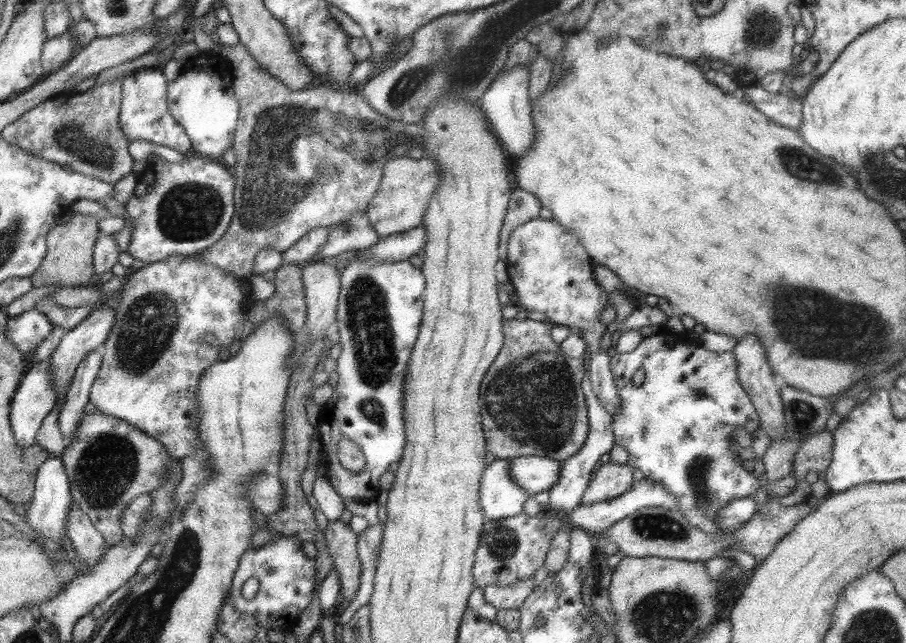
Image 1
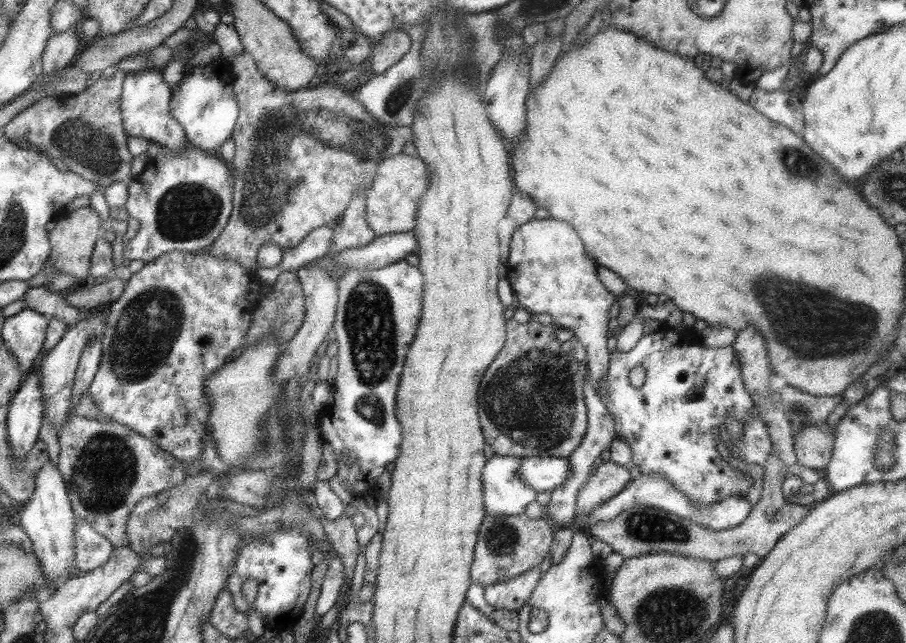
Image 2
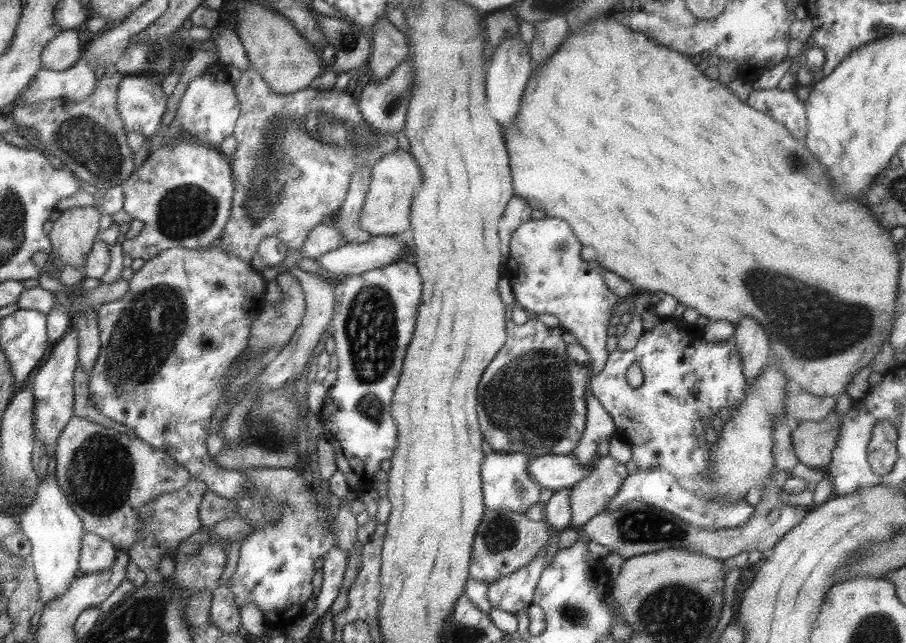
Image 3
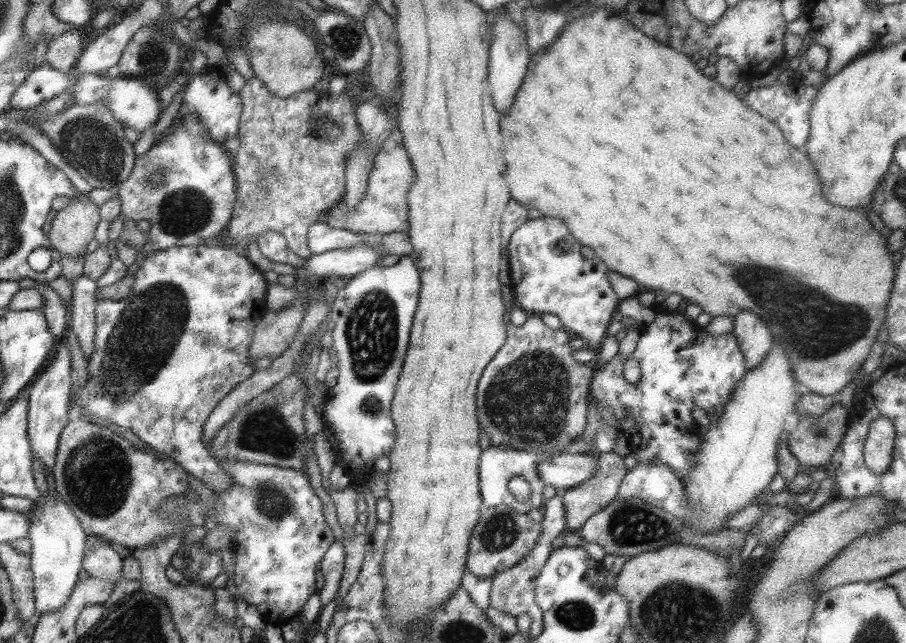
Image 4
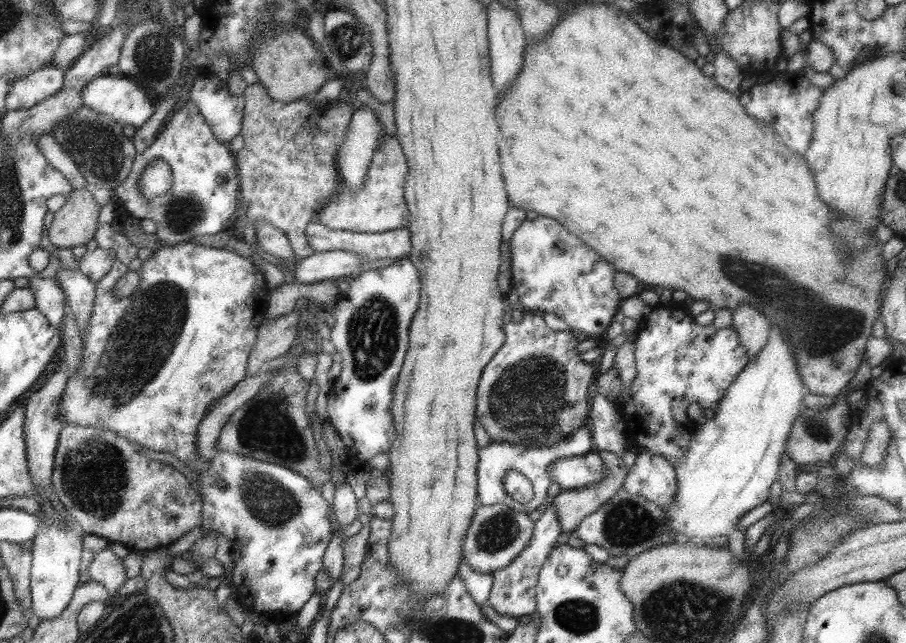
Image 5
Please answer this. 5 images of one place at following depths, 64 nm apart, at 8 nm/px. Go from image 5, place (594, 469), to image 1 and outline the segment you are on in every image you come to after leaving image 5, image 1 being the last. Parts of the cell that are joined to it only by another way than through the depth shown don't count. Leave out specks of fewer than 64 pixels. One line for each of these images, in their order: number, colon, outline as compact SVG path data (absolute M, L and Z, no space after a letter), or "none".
1: M513 458L509 460L509 476L511 480L523 488L529 496L543 492L555 486L559 478L561 462L551 458Z
2: M521 458L521 480L535 492L553 492L569 478L567 458Z
3: M561 454L531 458L527 470L529 478L535 480L539 488L559 492L563 488L575 486L583 478L585 466L581 466L573 454Z
4: M553 454L541 460L535 468L545 486L553 486L559 494L583 484L597 470L597 454Z

